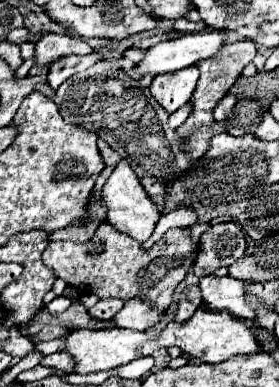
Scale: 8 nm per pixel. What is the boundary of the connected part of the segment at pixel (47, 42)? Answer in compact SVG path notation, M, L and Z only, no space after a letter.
M43 35L43 39L35 45L35 55L37 55L37 65L49 65L59 57L65 55L87 55L93 53L91 45L75 35Z

